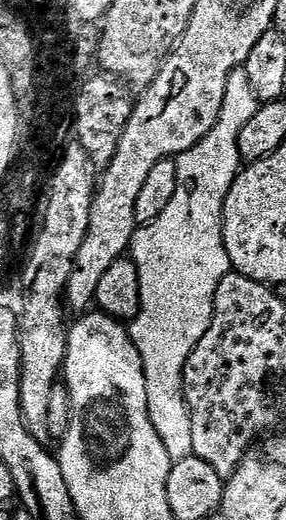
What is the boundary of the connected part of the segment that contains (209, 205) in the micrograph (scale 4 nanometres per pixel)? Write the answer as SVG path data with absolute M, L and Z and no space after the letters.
M244 66L236 68L227 80L223 110L219 110L219 118L213 129L195 146L191 146L191 150L176 157L179 182L175 186L175 198L171 198L167 210L163 210L163 214L159 214L155 222L138 227L133 234L131 259L138 268L141 308L136 319L128 325L129 336L143 358L143 374L147 378L147 410L151 426L155 428L155 434L159 436L163 446L167 448L167 454L174 461L193 455L191 418L183 390L183 370L187 366L187 358L191 358L195 346L211 326L215 290L219 282L223 282L223 278L231 271L221 229L223 206L238 172L243 167L239 154L239 136L243 134L247 122L255 118L258 107L259 101L255 90L251 90L247 70Z

